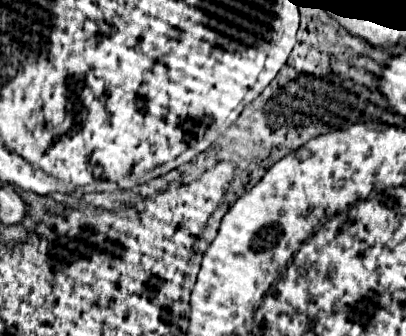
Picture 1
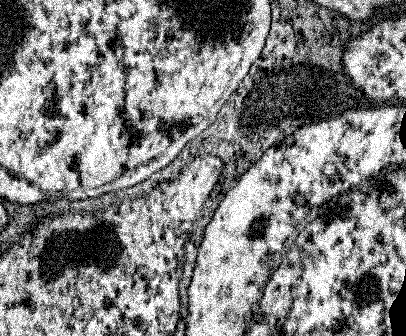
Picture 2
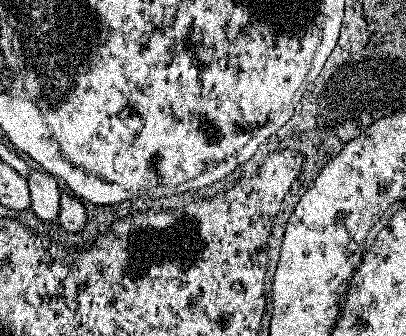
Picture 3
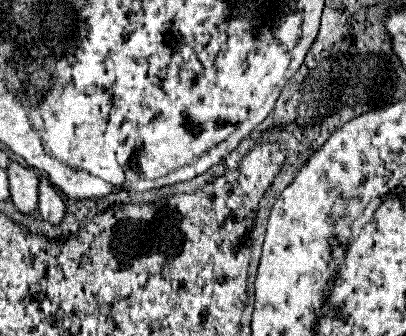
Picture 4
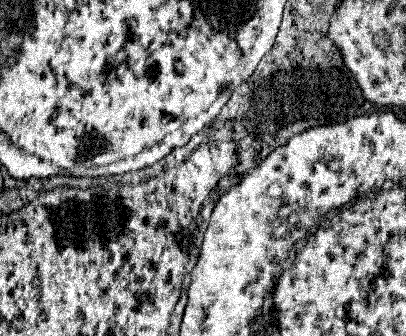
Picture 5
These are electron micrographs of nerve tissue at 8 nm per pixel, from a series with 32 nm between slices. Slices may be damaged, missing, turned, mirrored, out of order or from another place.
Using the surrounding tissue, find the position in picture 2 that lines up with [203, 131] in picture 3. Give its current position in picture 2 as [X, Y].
[125, 135]

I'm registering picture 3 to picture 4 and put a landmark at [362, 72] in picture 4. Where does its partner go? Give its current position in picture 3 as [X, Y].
[381, 80]

